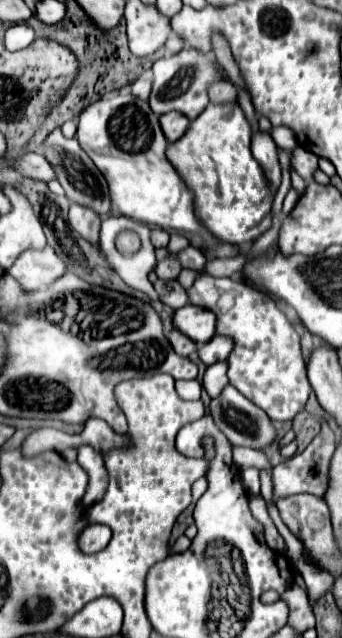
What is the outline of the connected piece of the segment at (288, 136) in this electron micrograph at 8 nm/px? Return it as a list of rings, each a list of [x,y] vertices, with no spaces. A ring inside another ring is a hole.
[[[274,127],[272,129],[272,139],[276,139],[276,145],[282,147],[282,149],[292,149],[296,147],[296,139],[294,139],[294,133],[288,129],[288,127]]]

